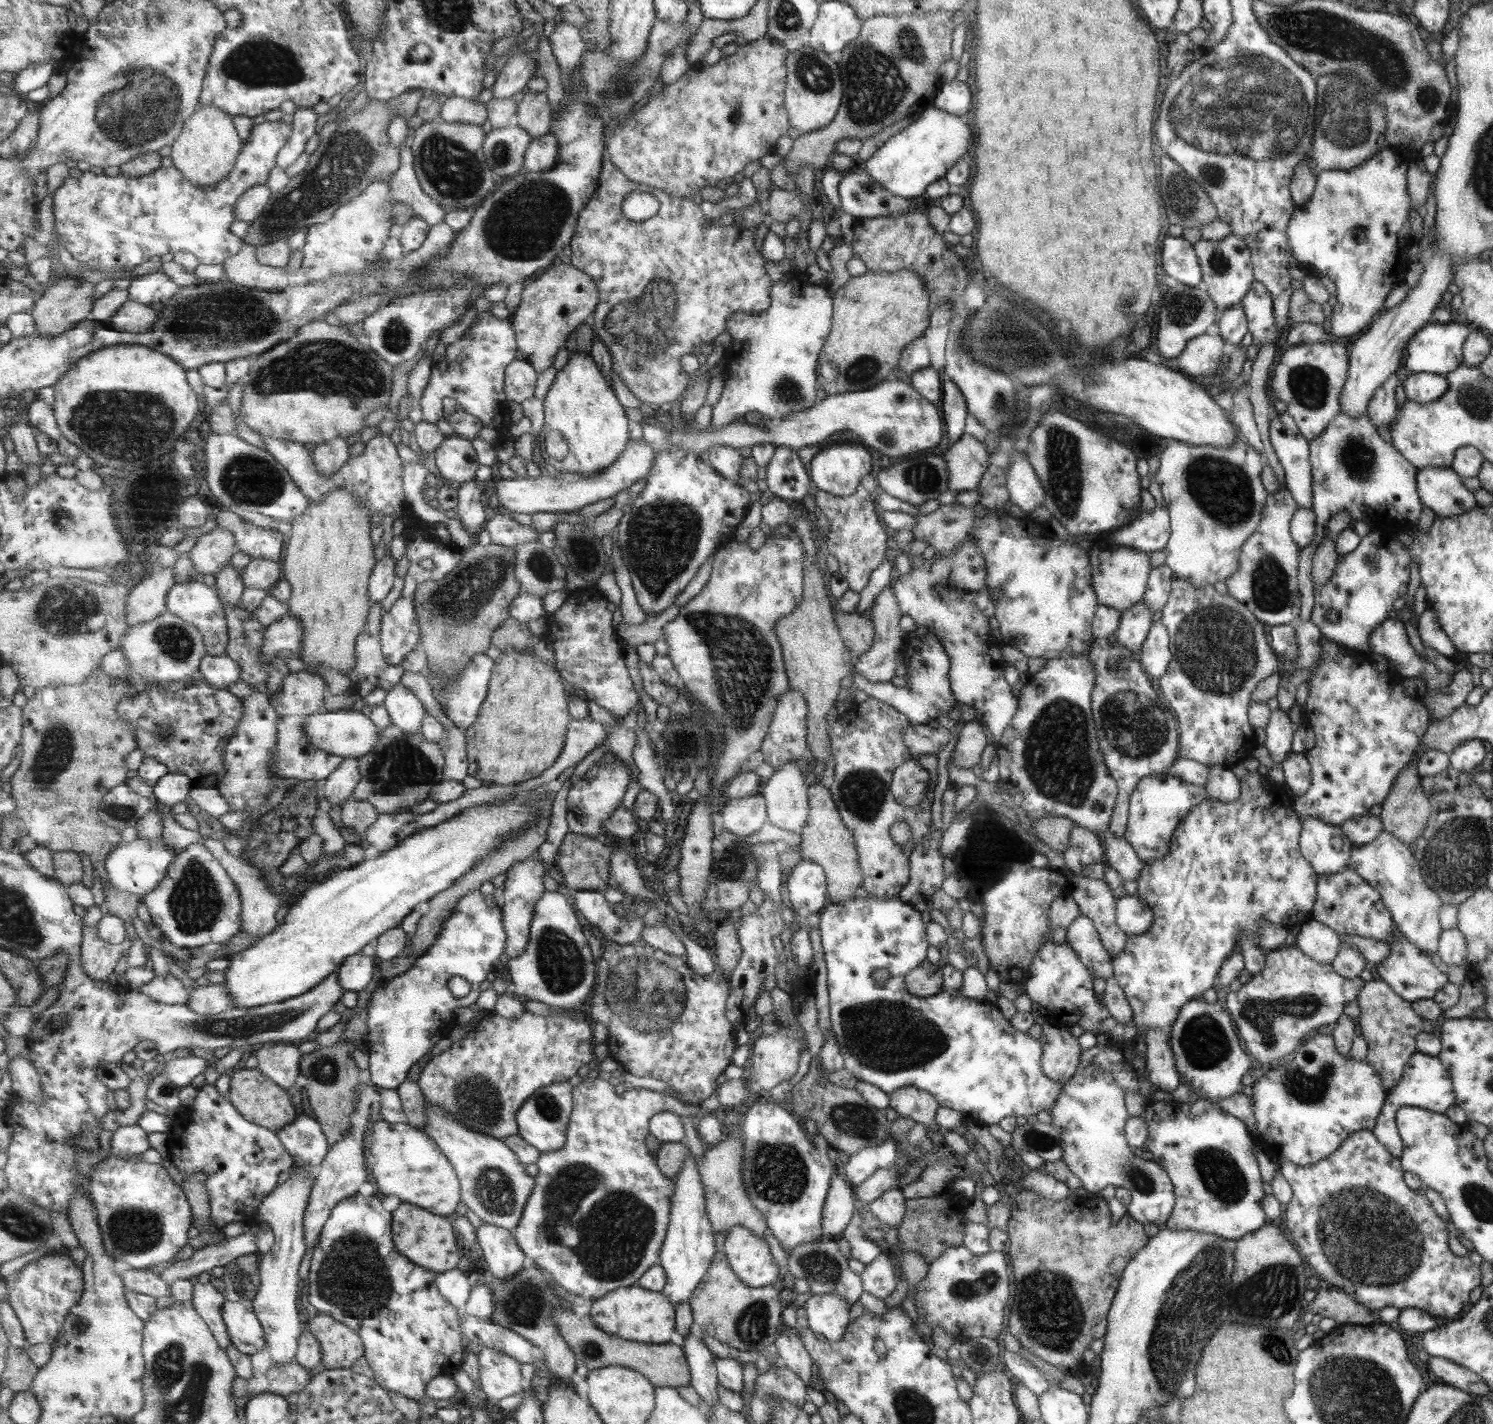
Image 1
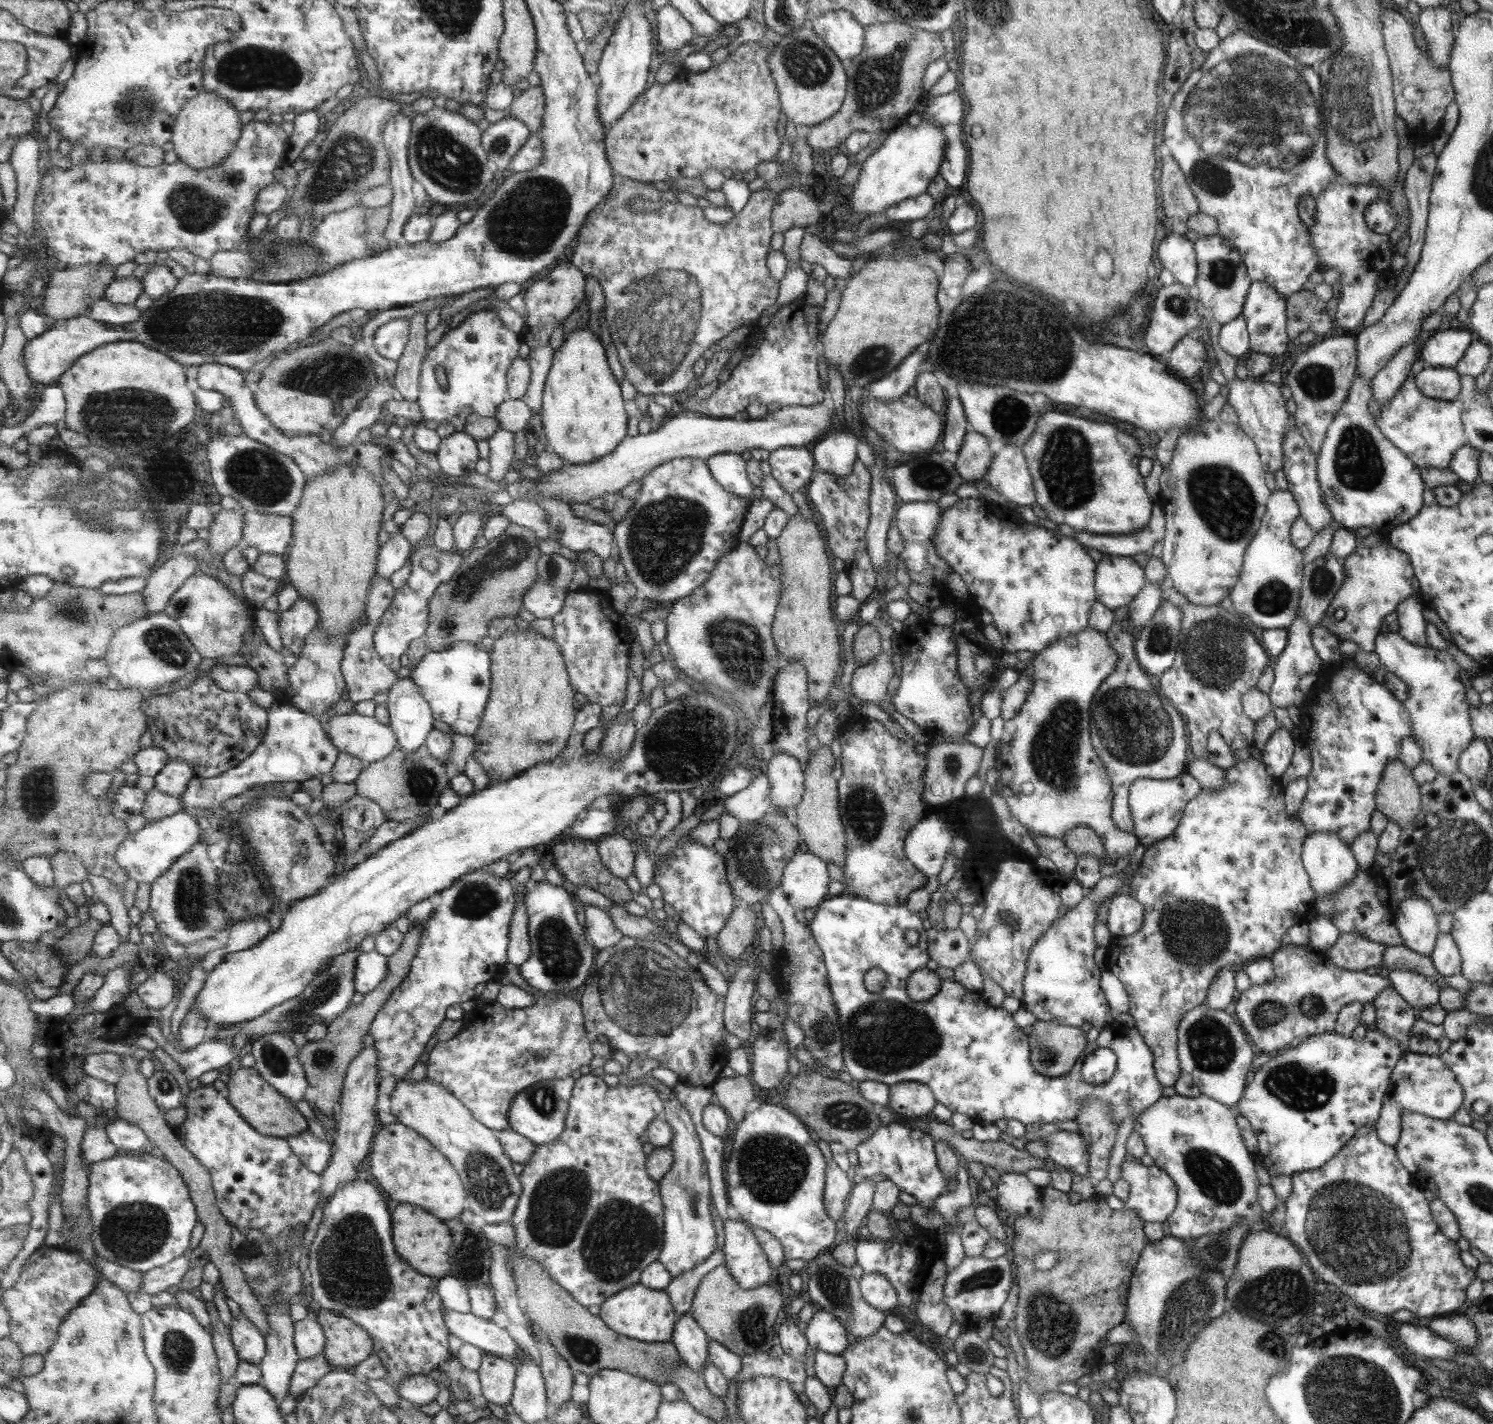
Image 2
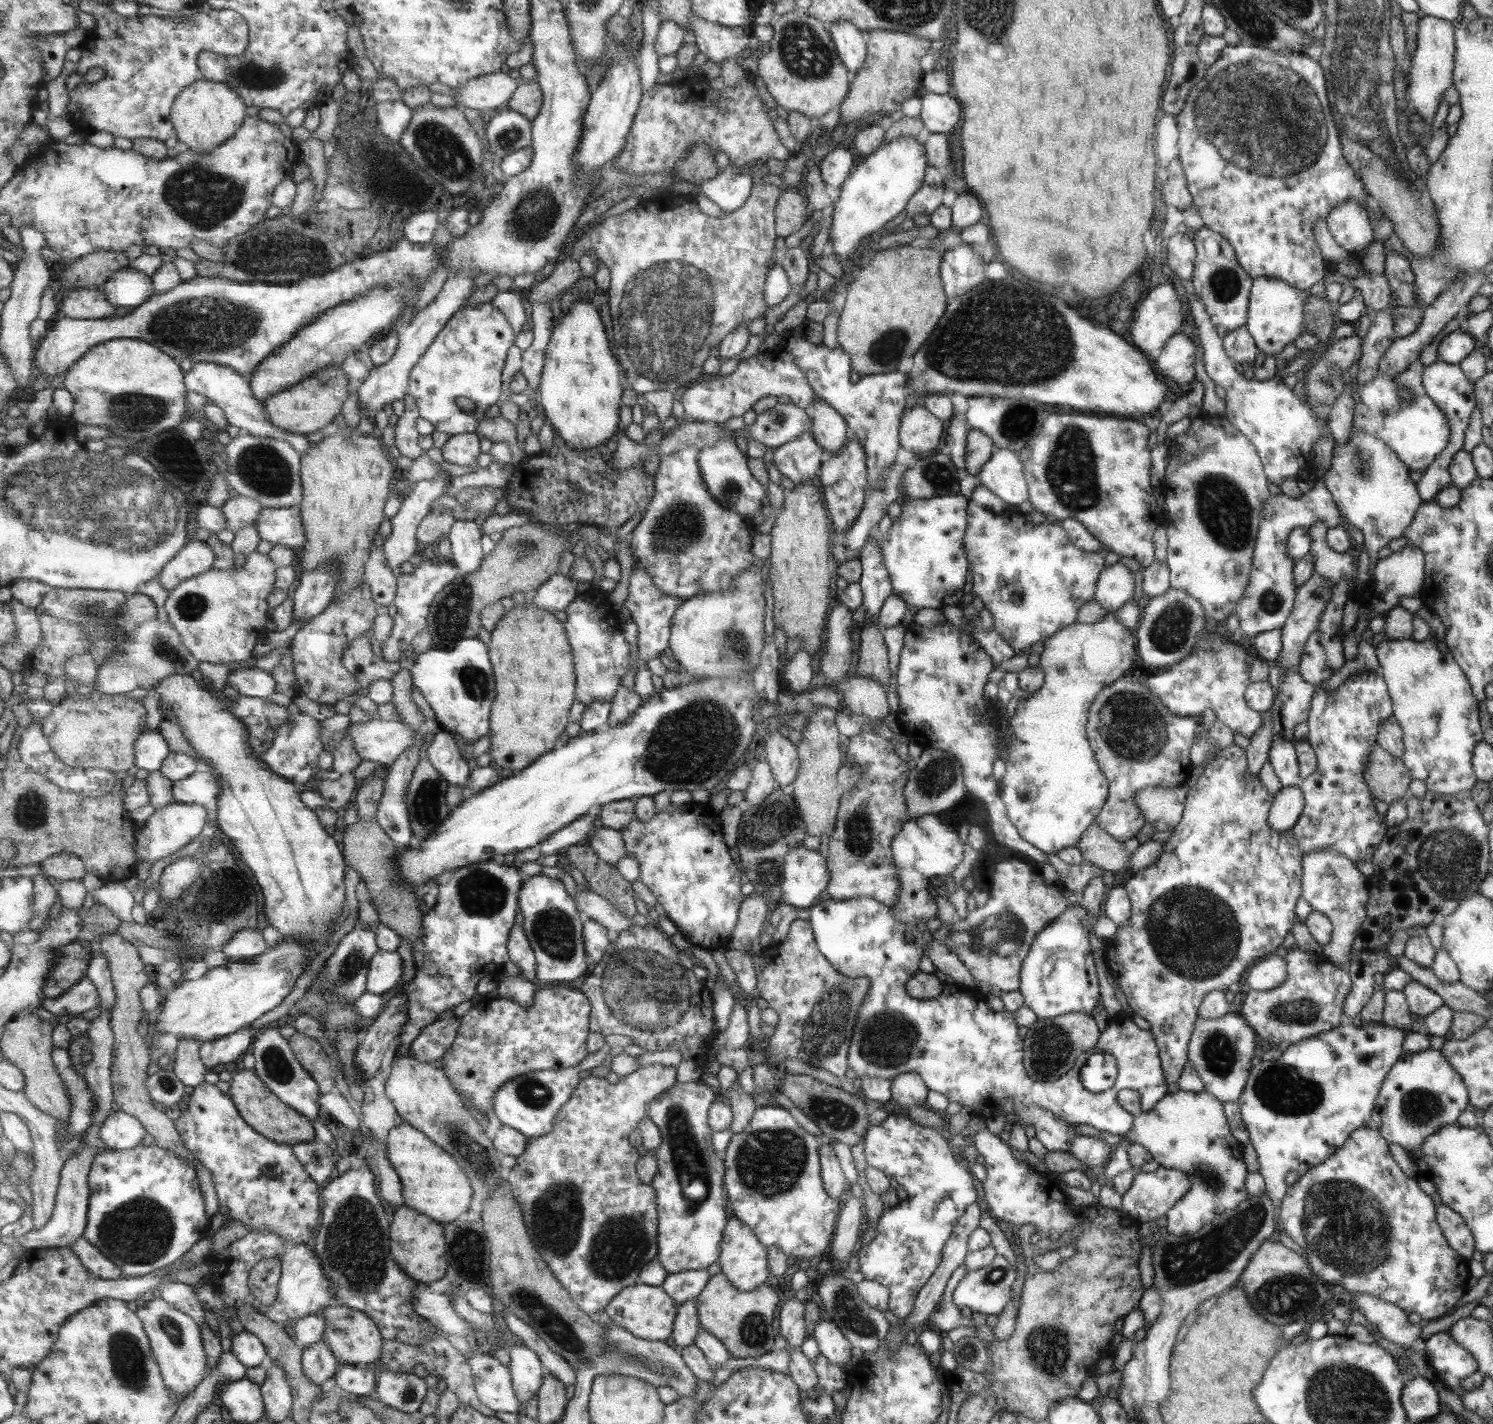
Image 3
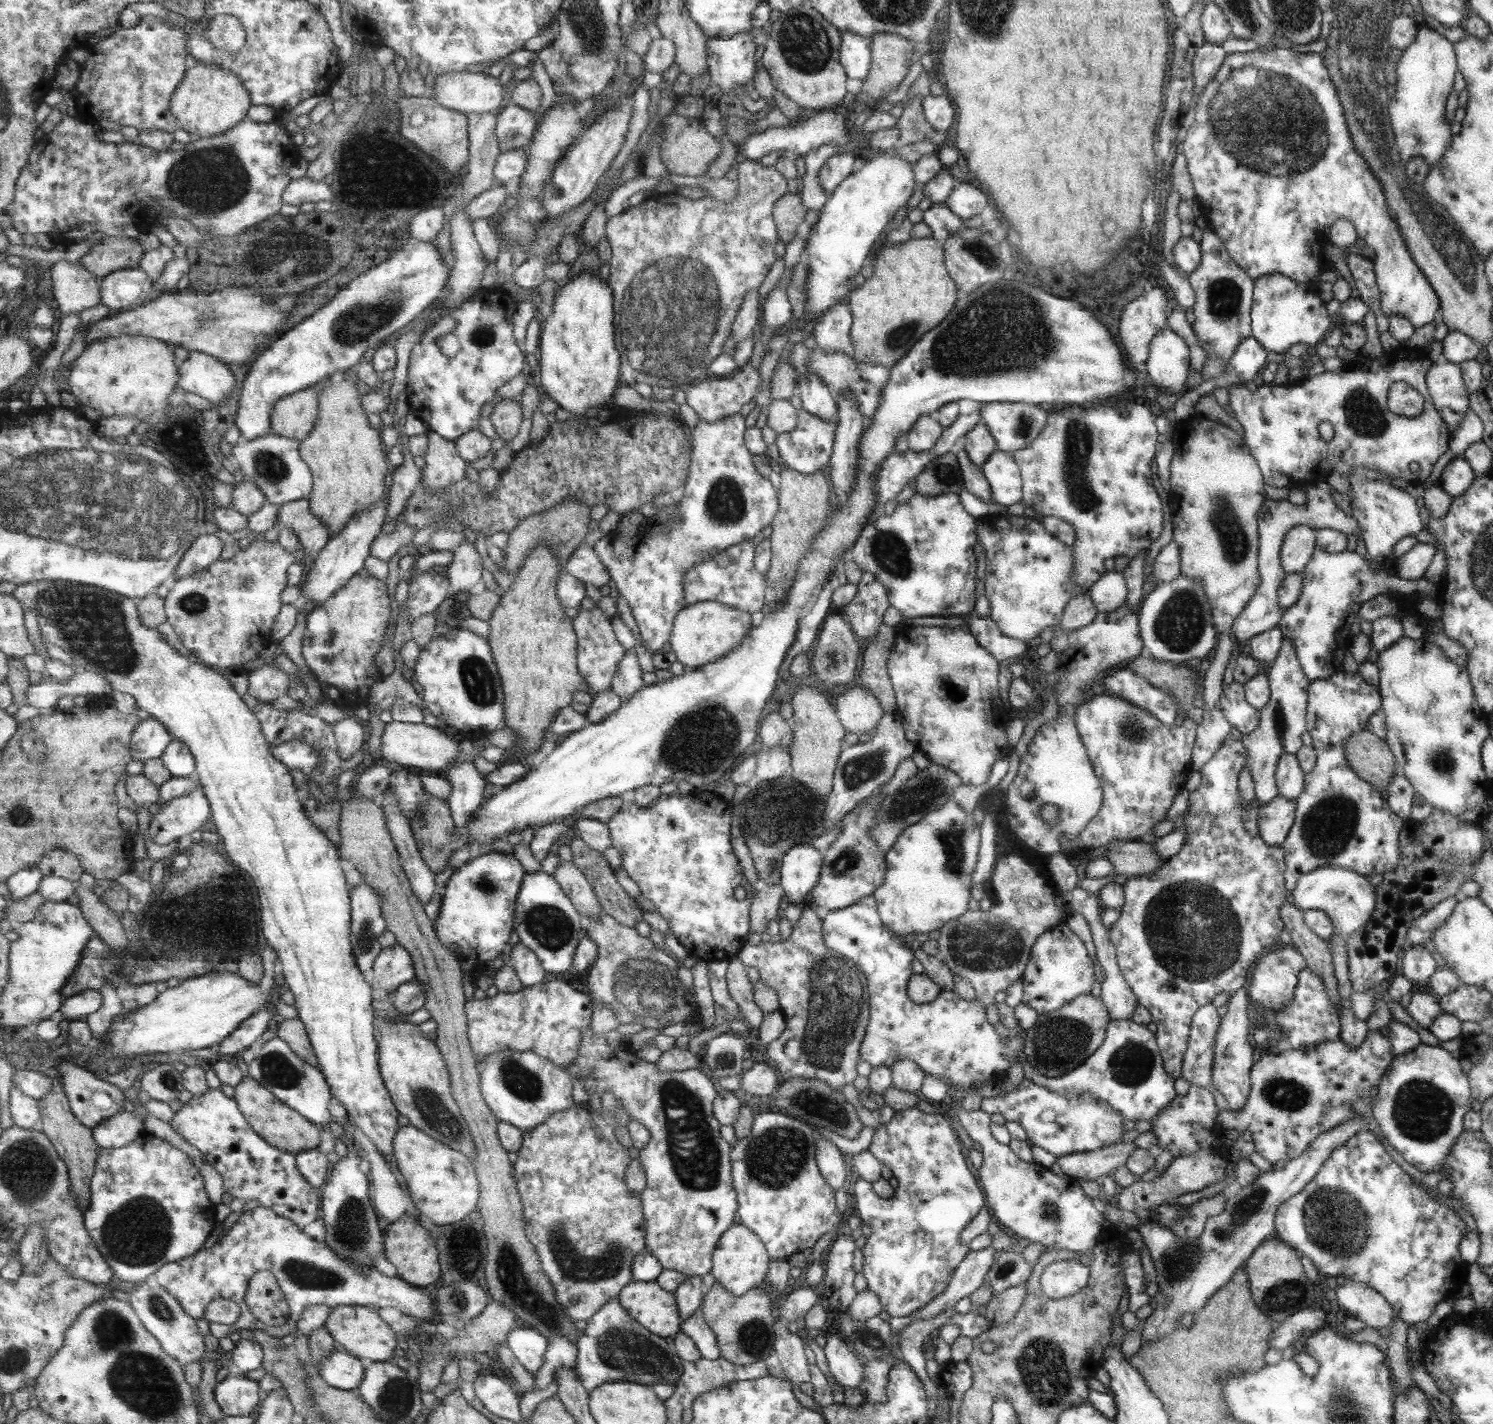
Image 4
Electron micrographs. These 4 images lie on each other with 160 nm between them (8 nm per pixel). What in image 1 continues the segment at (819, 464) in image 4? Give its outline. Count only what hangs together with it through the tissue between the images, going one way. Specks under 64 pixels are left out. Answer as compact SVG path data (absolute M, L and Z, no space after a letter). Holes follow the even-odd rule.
M777 447L765 466L765 484L774 497L801 500L809 492L809 478L797 454L788 447Z

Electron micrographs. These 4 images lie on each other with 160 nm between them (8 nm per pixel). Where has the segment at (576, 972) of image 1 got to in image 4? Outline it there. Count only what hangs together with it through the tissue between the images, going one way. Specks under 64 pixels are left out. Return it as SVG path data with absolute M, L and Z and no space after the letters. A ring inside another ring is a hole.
M541 870L527 872L515 910L515 931L520 942L536 952L550 978L559 977L563 972L574 968L575 953L585 934L581 928L582 914L563 890L555 875Z

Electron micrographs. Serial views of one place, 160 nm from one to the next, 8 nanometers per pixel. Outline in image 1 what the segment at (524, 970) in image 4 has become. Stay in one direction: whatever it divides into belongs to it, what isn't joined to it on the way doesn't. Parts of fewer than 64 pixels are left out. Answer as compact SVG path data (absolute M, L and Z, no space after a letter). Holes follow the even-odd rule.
M538 855L515 863L507 872L504 889L503 925L506 926L507 946L505 956L510 960L523 956L530 947L530 933L535 919L535 906L545 895L545 874L548 874L545 863Z

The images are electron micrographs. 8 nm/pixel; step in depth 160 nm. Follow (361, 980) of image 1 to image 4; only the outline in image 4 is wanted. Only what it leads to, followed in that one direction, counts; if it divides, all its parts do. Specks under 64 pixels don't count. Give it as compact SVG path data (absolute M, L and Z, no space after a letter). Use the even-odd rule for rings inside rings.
M397 944L389 949L382 949L370 975L370 981L374 989L395 994L401 985L407 984L416 976L415 962L411 953Z

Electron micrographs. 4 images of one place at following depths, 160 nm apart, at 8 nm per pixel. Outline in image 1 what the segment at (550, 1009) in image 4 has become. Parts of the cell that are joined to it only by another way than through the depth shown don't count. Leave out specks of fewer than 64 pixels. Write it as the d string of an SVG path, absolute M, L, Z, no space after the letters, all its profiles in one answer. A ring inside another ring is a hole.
M495 1010L489 1011L465 1038L453 1043L449 1049L426 1063L418 1083L428 1104L438 1104L445 1108L467 1128L499 1139L519 1135L518 1114L530 1096L550 1084L569 1081L577 1075L579 1068L587 1066L595 1058L593 1031L593 1025L571 1018L563 1010L552 1010L549 1017L527 1011L521 1018L511 1019L501 1016Z

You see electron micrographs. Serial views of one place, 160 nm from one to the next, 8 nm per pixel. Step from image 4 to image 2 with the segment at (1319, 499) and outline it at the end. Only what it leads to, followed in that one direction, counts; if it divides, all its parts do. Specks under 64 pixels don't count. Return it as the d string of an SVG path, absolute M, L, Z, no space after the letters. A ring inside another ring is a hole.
M1276 489L1271 494L1266 502L1265 517L1246 548L1242 570L1228 596L1232 610L1259 628L1286 629L1298 615L1304 564L1301 550L1294 548L1291 540L1291 527L1300 515L1297 501L1288 490Z

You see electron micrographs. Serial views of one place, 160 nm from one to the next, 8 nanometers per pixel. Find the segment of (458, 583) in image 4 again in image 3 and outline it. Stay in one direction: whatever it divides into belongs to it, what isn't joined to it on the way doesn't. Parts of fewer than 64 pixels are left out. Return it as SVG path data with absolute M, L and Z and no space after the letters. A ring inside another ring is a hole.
M456 520L448 534L452 542L451 562L462 573L472 573L479 570L485 554L481 548L481 536L484 532L481 520Z

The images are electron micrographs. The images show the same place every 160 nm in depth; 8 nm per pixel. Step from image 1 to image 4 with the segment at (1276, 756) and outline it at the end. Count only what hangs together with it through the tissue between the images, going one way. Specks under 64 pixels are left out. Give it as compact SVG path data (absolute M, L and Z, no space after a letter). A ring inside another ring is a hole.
M1282 755L1274 772L1274 780L1278 785L1278 796L1286 799L1297 799L1303 792L1306 777L1300 769L1295 755Z

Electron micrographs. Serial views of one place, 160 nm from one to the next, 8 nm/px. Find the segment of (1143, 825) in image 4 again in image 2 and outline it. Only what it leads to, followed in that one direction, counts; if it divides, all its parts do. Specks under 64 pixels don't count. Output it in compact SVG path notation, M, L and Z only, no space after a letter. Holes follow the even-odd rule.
M1115 623L1110 626L1106 636L1114 652L1117 652L1118 660L1115 670L1106 676L1104 682L1095 691L1093 703L1090 706L1090 708L1095 708L1095 724L1091 724L1090 741L1091 744L1095 744L1095 752L1099 752L1098 757L1103 760L1102 763L1107 764L1106 772L1114 787L1114 807L1111 809L1113 813L1110 815L1111 820L1114 820L1114 824L1119 829L1131 833L1134 821L1130 816L1129 809L1130 783L1133 783L1135 779L1167 780L1183 774L1185 760L1187 760L1187 756L1185 756L1187 754L1186 726L1183 726L1181 720L1149 720L1147 718L1147 724L1137 720L1137 716L1133 712L1133 706L1137 702L1141 706L1141 712L1137 712L1137 714L1143 714L1143 708L1147 708L1145 710L1147 714L1153 714L1153 712L1157 712L1161 700L1153 692L1153 686L1149 684L1147 674L1139 668L1138 660L1135 660L1137 654L1133 654L1133 638L1127 632L1123 632L1119 626L1115 626Z

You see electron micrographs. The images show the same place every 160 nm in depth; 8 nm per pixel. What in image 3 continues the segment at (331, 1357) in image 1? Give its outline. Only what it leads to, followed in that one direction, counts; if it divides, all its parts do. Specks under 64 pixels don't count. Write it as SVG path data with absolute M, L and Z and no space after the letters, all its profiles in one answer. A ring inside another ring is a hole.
M345 1304L327 1305L322 1313L327 1323L325 1341L340 1363L366 1366L371 1362L379 1362L385 1340L378 1324L375 1324L370 1316L359 1309L349 1308Z

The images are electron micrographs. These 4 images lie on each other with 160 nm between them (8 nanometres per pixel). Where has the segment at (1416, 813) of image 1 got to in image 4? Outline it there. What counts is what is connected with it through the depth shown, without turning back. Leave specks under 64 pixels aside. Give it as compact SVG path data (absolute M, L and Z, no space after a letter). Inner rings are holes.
M1362 730L1350 736L1344 748L1347 764L1359 777L1369 781L1379 792L1386 789L1397 771L1397 761L1383 738Z

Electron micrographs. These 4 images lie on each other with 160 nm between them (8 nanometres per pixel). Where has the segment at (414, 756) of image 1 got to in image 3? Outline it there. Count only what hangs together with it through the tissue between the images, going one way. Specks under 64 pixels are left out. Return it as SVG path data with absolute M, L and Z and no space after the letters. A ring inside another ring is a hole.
M423 752L421 764L415 769L408 791L407 802L413 829L413 846L417 847L422 840L427 840L430 834L447 820L452 811L448 804L447 793L450 782L435 768L428 753Z

